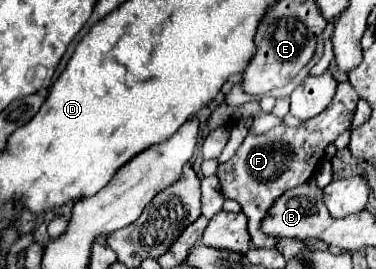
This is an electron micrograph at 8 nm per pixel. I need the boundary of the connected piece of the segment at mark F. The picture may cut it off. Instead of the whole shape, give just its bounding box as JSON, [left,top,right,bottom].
[216,81,360,247]

